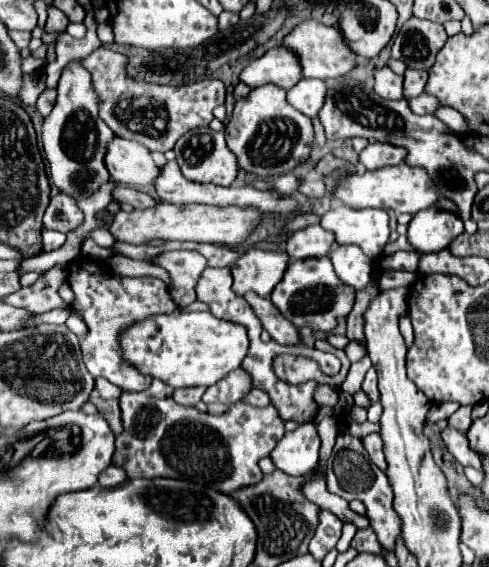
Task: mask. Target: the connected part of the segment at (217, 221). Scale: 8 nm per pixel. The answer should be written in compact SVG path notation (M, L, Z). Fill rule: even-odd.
M160 202L152 208L136 208L132 212L120 210L112 224L108 226L114 240L126 242L126 244L150 244L152 240L164 240L164 242L218 242L218 244L240 244L244 242L254 228L258 228L260 214L256 210L220 210L216 206L204 206L204 204L188 204L188 206L176 206L168 202Z

